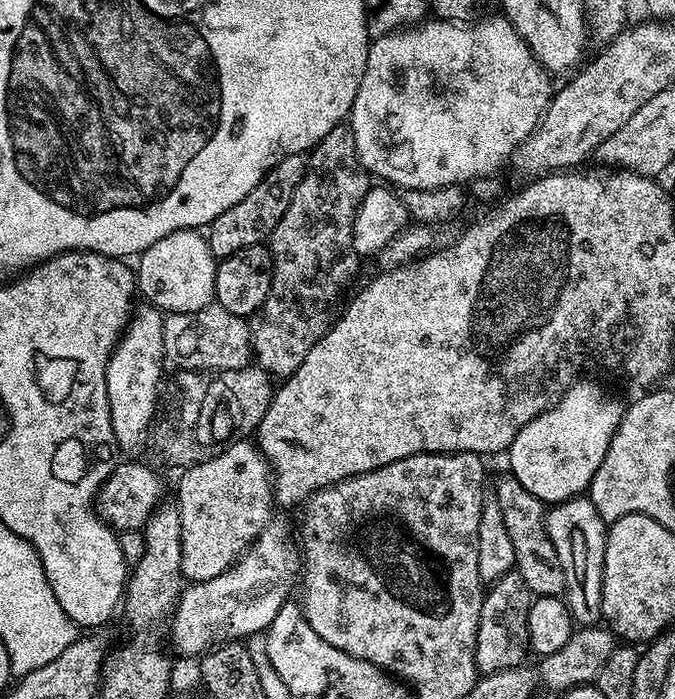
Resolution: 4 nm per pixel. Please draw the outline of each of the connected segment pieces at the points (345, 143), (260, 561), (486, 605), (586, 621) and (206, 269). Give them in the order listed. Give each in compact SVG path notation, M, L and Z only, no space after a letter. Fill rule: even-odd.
M341 122L311 149L308 172L302 178L298 190L294 190L294 198L290 198L290 206L286 214L282 214L282 222L278 222L270 237L272 250L270 294L266 294L266 302L256 311L255 316L251 317L250 325L251 351L254 353L255 363L273 377L290 377L294 370L298 370L298 366L302 366L314 342L318 342L330 327L328 311L331 310L332 303L343 294L344 287L355 278L362 260L352 245L352 231L356 211L362 198L366 198L369 187L370 174L360 164L352 129L347 123Z
M269 522L262 530L262 534L256 539L247 550L240 555L231 566L228 567L222 574L218 574L218 578L210 578L201 584L189 583L184 591L180 594L180 599L176 601L175 609L170 617L170 628L172 624L172 648L171 651L177 652L180 656L199 657L205 650L211 649L217 642L227 642L237 638L251 638L257 634L263 633L270 626L270 622L274 622L274 614L278 614L278 610L289 599L288 591L290 593L294 588L294 581L297 579L297 557L298 548L294 543L294 532L287 528L284 524L276 524L277 522Z
M515 570L487 585L482 610L478 614L478 634L476 635L476 671L480 674L519 668L529 659L528 615L533 602L533 594L522 582L522 574Z
M577 498L563 500L547 509L544 529L558 550L558 562L562 562L564 571L563 599L568 605L568 612L573 621L580 626L596 626L602 617L602 570L604 569L604 541L606 522L598 514L591 499Z
M182 228L166 238L158 238L158 242L139 253L139 260L140 265L134 268L139 295L161 312L196 311L213 303L218 260L213 256L207 239L199 231Z

